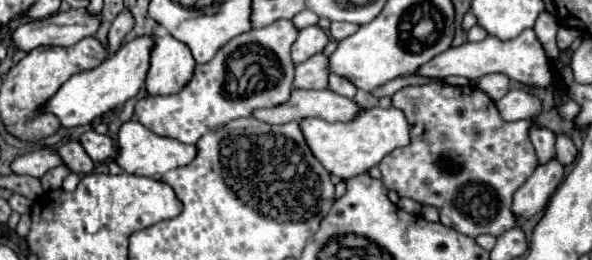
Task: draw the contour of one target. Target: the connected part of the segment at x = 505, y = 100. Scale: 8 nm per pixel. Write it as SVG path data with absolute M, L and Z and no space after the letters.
M509 90L501 100L495 102L499 116L503 120L525 120L525 118L535 118L541 110L541 102L523 92L523 90Z

